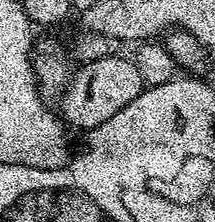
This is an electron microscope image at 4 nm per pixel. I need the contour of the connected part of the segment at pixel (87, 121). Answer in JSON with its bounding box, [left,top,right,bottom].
[60,54,144,130]

